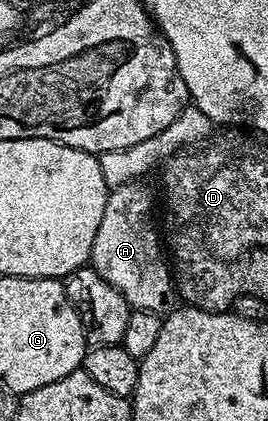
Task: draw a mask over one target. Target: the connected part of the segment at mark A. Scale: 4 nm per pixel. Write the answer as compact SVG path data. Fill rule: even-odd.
M139 179L127 181L108 192L105 215L101 215L101 227L97 227L97 239L93 239L89 265L121 291L132 309L159 313L168 308L171 293L173 297L173 269L165 252L161 229L159 233L155 226L156 194L154 197L150 187L143 183Z

